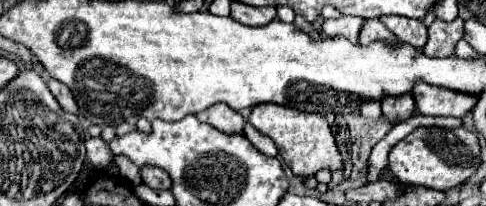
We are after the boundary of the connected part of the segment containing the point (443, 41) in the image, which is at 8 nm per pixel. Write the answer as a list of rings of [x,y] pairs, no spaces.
[[[456,19],[454,23],[442,23],[434,21],[428,27],[428,43],[424,45],[422,53],[428,53],[428,57],[450,57],[454,55],[456,43],[464,35],[464,21]]]

